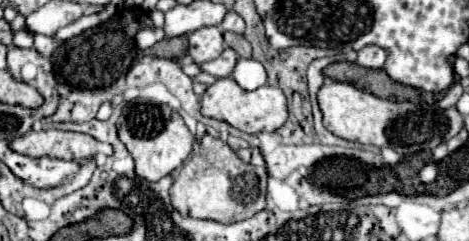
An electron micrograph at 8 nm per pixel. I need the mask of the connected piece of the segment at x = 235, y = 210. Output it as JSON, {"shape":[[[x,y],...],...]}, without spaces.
{"shape":[[[203,136],[199,152],[191,156],[175,176],[171,186],[171,204],[189,218],[217,220],[223,224],[241,222],[265,208],[265,178],[257,176],[255,168],[245,164],[227,142],[213,136]]]}

